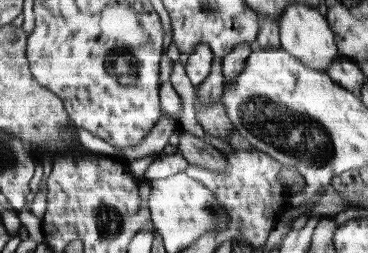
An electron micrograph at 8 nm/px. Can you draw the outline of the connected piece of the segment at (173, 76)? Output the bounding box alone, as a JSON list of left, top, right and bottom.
[169,61,207,138]

